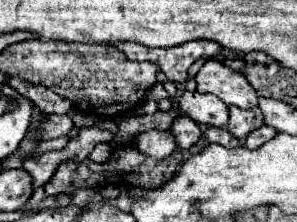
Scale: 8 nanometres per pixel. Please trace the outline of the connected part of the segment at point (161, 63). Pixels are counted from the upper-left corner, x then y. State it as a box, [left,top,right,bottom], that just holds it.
[118,40,222,82]

